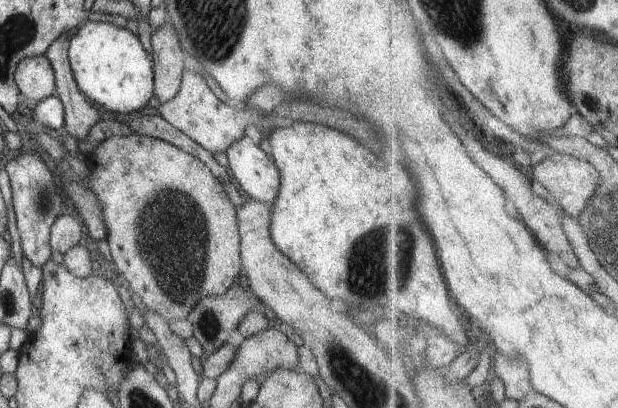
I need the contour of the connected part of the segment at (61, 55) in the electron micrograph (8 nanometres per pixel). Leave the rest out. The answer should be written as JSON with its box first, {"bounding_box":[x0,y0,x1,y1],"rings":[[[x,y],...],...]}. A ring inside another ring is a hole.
{"bounding_box":[44,32,99,142],"rings":[[[62,32],[46,48],[44,55],[50,62],[55,79],[56,95],[63,105],[64,131],[79,142],[86,137],[90,127],[99,118],[96,110],[88,104],[86,96],[78,89],[74,81],[67,58],[68,44],[68,34]]]}

